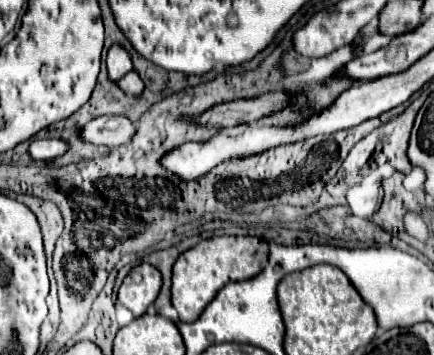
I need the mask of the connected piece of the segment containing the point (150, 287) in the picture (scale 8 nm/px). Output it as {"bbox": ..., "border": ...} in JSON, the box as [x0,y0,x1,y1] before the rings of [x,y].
{"bbox":[118,264,162,316],"border":[[[138,264],[136,268],[130,270],[130,274],[124,278],[120,290],[118,290],[118,300],[132,310],[134,316],[142,316],[146,308],[156,300],[158,292],[162,288],[162,274],[158,268],[152,264]]]}

